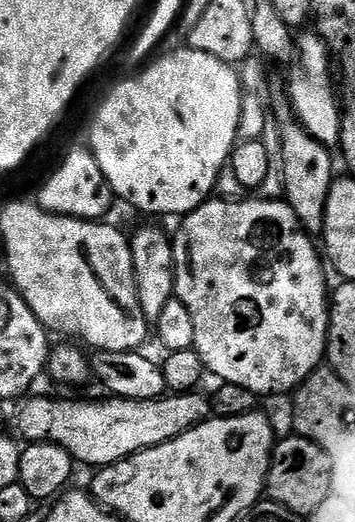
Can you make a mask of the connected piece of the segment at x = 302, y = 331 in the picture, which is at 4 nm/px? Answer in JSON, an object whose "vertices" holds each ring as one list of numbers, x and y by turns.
{"vertices":[[209,199,187,214,179,222,180,230,172,237,172,254,176,270,176,291,174,296,186,303,186,311,190,311,190,319,194,322,194,348,202,359,205,370,212,373,221,382,249,389,251,393,284,393,303,385,311,373,321,368,328,347,328,311,330,308,330,289,324,286,324,267,321,250,311,236,304,232,298,215,283,199,257,199,258,201,216,201]]}

